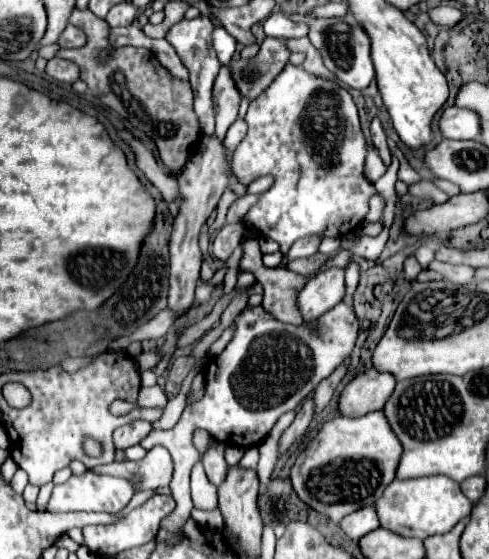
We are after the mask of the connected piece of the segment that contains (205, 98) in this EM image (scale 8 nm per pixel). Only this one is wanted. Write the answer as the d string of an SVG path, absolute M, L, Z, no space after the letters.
M200 16L194 20L180 20L176 22L168 32L166 32L166 40L176 48L182 64L188 68L190 72L190 84L194 90L194 110L200 118L200 128L204 136L212 136L214 134L214 104L212 104L212 86L214 80L218 76L220 70L220 62L218 56L214 52L212 46L212 32L214 32L214 24L208 16Z

